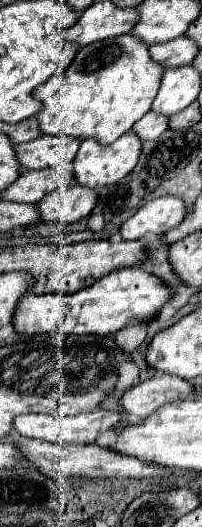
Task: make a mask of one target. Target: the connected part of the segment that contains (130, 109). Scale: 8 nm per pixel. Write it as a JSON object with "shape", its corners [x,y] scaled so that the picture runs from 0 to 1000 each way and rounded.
{"shape":[[[653,65],[406,87],[327,137],[267,140],[168,171],[168,186],[208,194],[198,247],[257,258],[475,262],[495,273],[545,273],[644,250],[663,231],[752,205],[802,140],[812,125],[762,118],[723,80],[683,80]]]}

